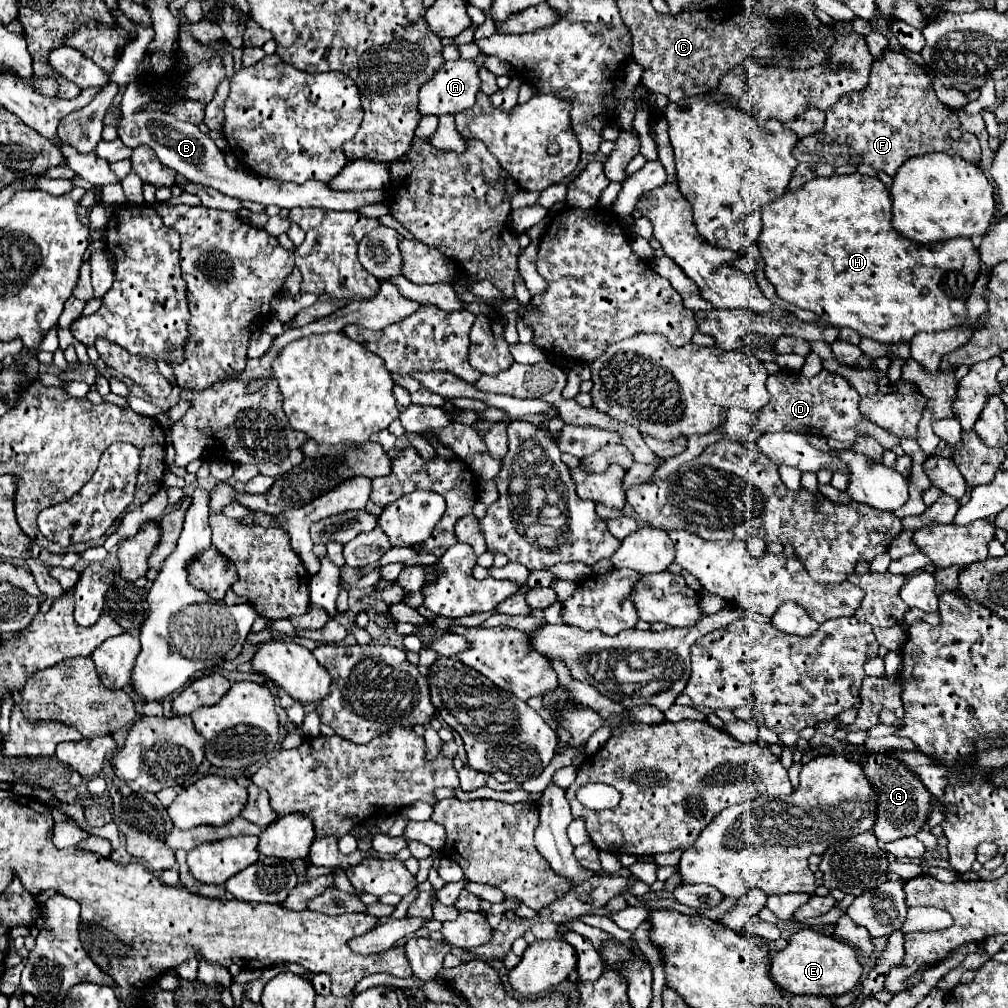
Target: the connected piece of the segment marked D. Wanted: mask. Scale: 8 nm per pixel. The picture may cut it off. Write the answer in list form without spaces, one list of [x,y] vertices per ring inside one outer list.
[[[822,369],[816,377],[808,379],[802,373],[778,373],[768,377],[768,391],[770,391],[770,401],[766,407],[760,411],[740,411],[732,409],[728,411],[726,423],[722,423],[716,433],[720,433],[728,441],[744,441],[744,435],[748,431],[758,431],[758,433],[768,433],[768,431],[800,431],[808,435],[818,435],[826,439],[838,439],[853,444],[860,433],[867,432],[872,435],[885,450],[891,450],[900,444],[900,439],[886,430],[870,423],[860,415],[858,403],[860,395],[858,391],[850,385],[850,381],[836,373],[830,373]]]

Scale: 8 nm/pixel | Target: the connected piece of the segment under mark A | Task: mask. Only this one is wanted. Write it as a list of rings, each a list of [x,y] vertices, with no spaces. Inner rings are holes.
[[[464,59],[448,61],[420,89],[420,113],[438,117],[444,113],[456,115],[476,103],[478,91],[480,77],[476,63]]]

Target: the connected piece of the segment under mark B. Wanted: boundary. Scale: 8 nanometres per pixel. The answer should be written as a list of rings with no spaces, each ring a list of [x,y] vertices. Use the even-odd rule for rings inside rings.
[[[160,109],[138,111],[128,117],[122,117],[118,125],[118,137],[122,139],[124,145],[132,149],[140,145],[148,145],[150,149],[154,149],[154,153],[166,167],[184,175],[188,181],[218,189],[224,195],[230,195],[236,199],[248,199],[262,205],[278,205],[286,209],[320,207],[320,209],[334,209],[334,211],[354,211],[358,207],[381,204],[386,199],[386,191],[384,196],[382,189],[364,192],[332,191],[330,187],[326,187],[326,183],[316,183],[316,181],[308,181],[302,185],[284,183],[284,181],[280,183],[276,179],[268,179],[268,177],[264,179],[260,175],[254,175],[250,169],[228,169],[224,165],[222,151],[214,145],[214,141],[206,133],[202,133],[196,125],[184,123],[176,119],[172,113],[166,113]]]

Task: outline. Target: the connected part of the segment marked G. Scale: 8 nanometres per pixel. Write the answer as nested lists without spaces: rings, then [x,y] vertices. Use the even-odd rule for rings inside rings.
[[[870,753],[866,757],[866,763],[862,763],[862,767],[878,799],[876,823],[872,827],[872,833],[876,835],[876,839],[882,843],[888,843],[902,837],[912,837],[918,831],[922,831],[934,807],[932,807],[930,791],[916,777],[916,773],[912,773],[902,761],[890,757],[888,753]]]

